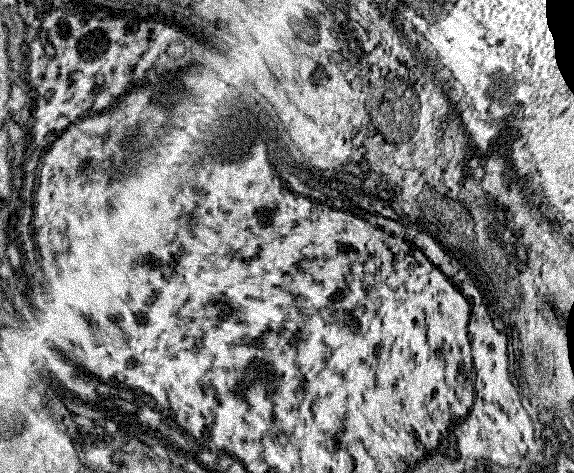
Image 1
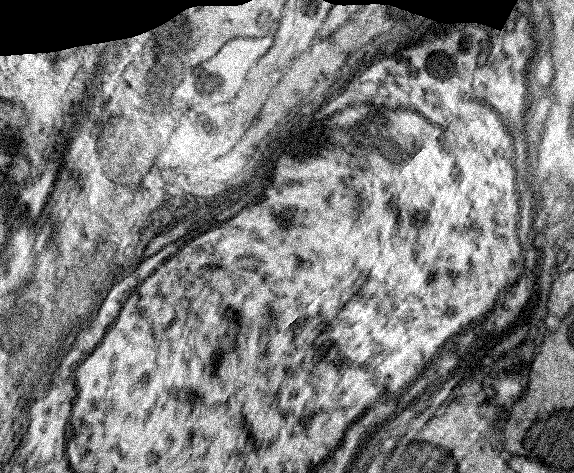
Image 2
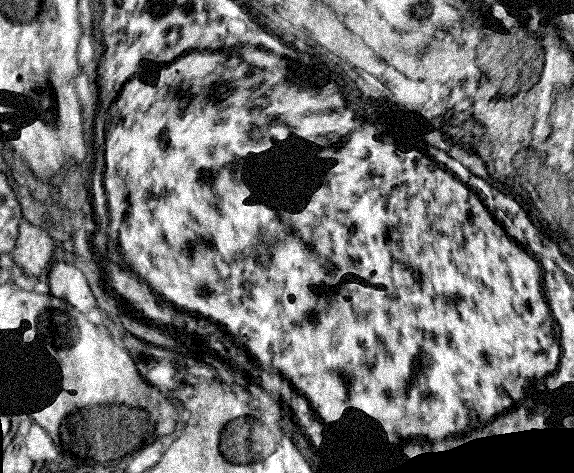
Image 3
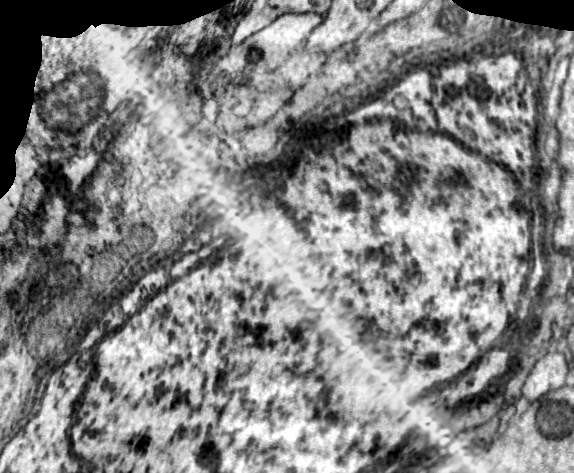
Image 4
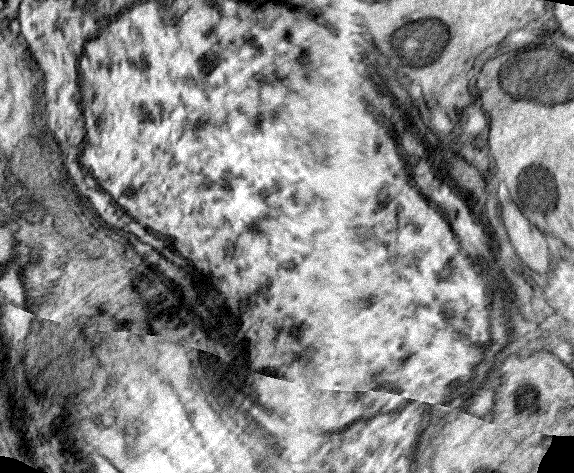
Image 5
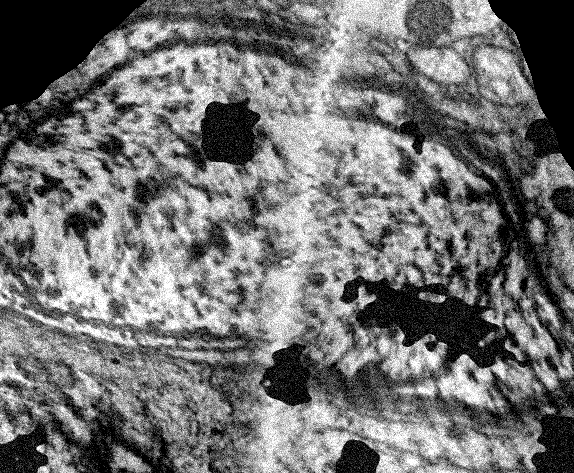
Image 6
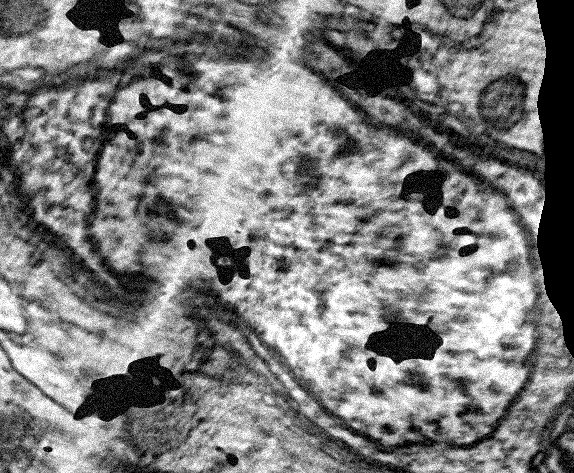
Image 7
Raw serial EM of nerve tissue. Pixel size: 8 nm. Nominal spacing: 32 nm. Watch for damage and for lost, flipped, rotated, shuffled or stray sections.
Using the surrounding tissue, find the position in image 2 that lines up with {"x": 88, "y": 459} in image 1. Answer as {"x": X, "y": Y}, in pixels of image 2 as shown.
{"x": 518, "y": 387}

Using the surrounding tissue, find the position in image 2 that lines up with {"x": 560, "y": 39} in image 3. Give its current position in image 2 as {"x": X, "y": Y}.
{"x": 76, "y": 126}

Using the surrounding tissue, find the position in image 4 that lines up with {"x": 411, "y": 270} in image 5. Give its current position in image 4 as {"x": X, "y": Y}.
{"x": 439, "y": 317}

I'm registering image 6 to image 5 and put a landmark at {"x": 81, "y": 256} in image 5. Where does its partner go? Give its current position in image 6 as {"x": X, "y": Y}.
{"x": 149, "y": 393}

